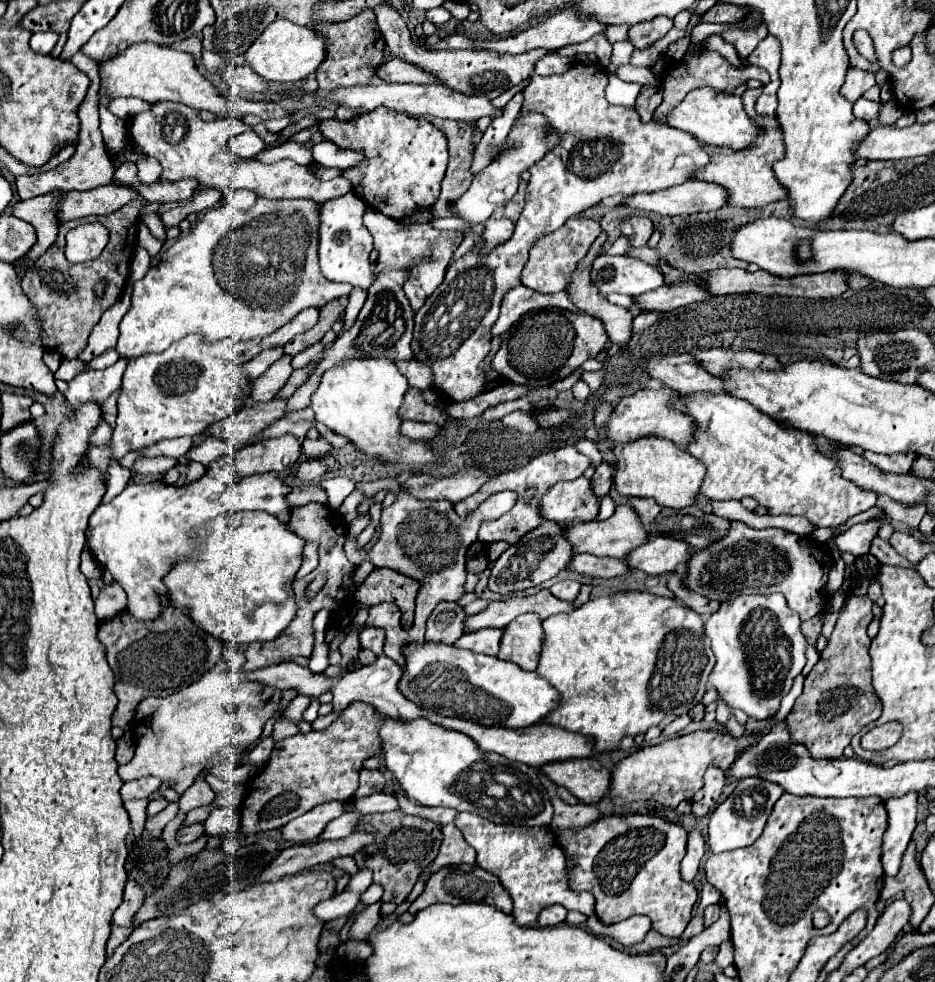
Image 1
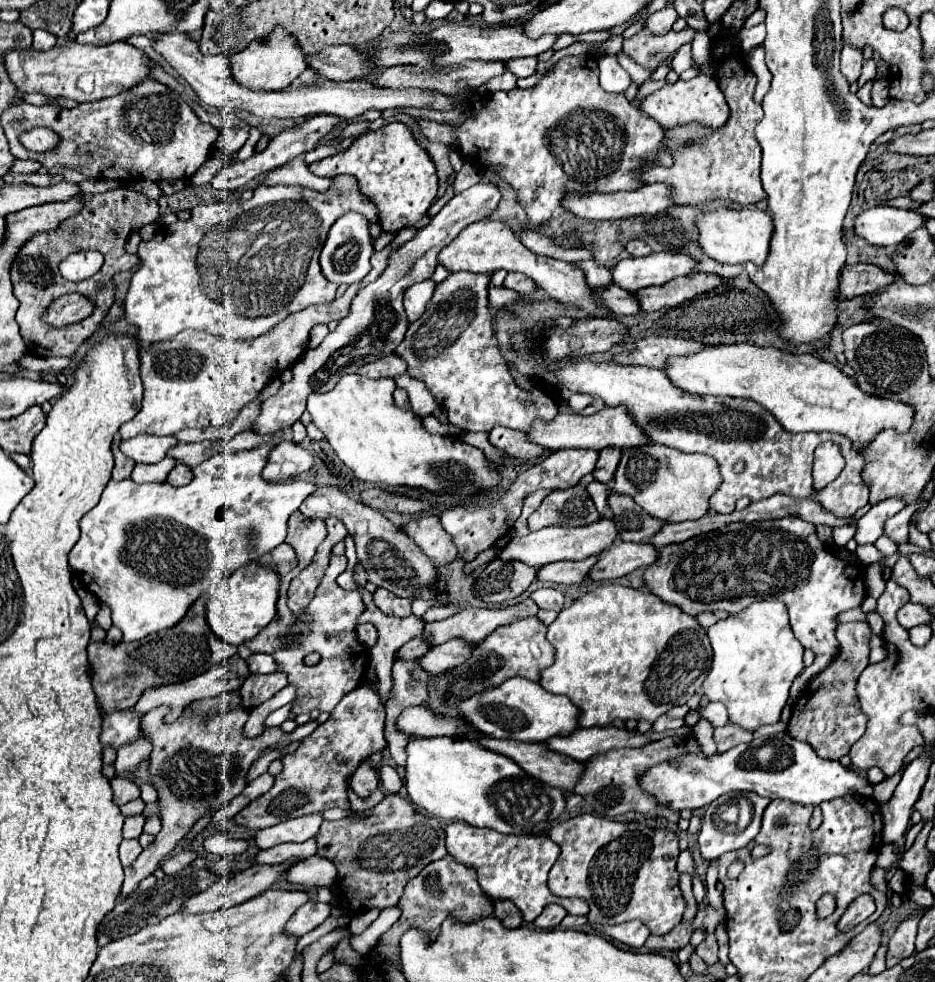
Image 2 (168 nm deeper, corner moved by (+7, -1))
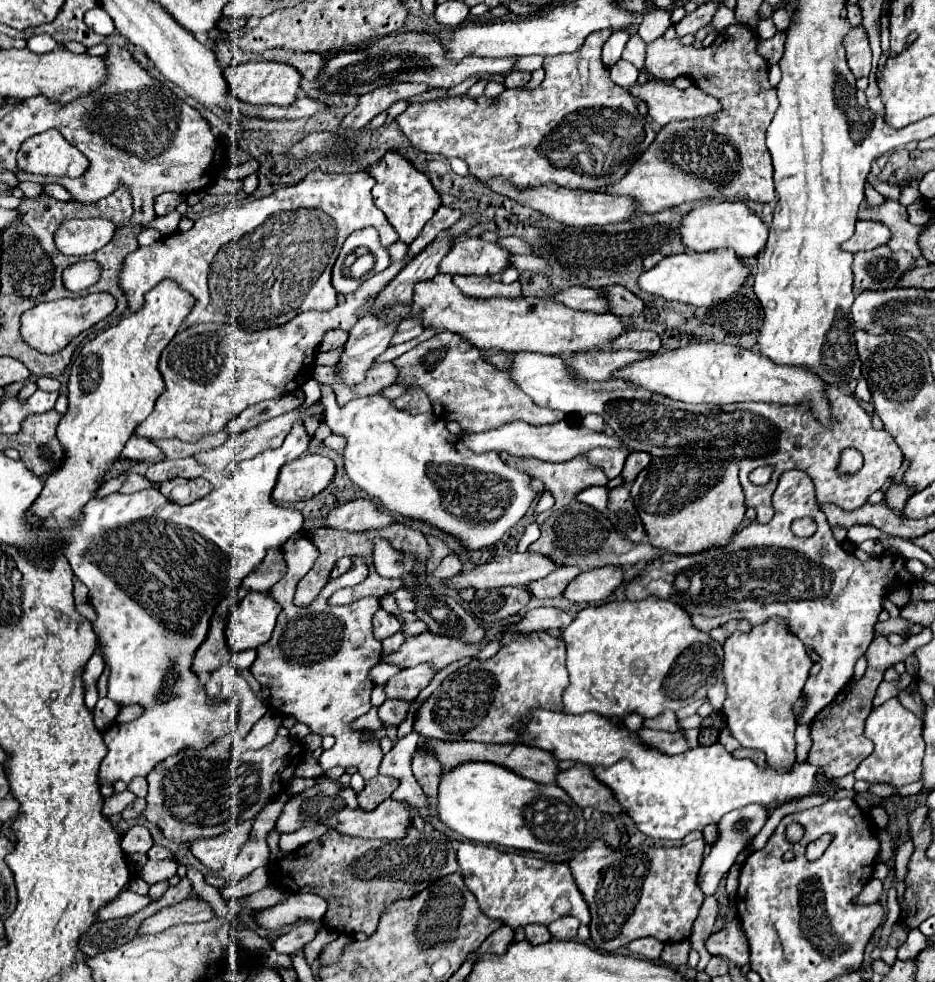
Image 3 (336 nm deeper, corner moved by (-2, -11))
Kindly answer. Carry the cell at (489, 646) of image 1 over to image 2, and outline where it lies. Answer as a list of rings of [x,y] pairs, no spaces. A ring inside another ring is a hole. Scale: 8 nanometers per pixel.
[[[451,640],[451,642],[445,642],[445,644],[439,644],[439,646],[431,646],[427,650],[427,654],[423,654],[417,664],[421,670],[425,670],[427,674],[435,676],[439,674],[441,670],[449,670],[453,666],[459,666],[463,664],[469,656],[471,656],[473,648],[469,646],[469,642],[463,642],[463,640]]]

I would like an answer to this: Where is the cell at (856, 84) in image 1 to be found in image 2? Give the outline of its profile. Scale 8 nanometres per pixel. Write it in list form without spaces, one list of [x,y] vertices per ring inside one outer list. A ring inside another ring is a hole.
[[[845,44],[841,52],[841,72],[847,76],[849,82],[855,82],[861,74],[861,64],[863,64],[863,54],[859,48]]]

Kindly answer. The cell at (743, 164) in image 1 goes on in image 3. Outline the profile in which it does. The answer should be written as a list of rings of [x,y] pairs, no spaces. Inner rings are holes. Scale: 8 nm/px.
[[[742,24],[724,28],[708,48],[684,46],[678,38],[656,38],[646,48],[646,70],[658,79],[688,76],[706,94],[720,100],[720,116],[666,124],[656,134],[648,152],[636,160],[628,176],[606,188],[608,194],[634,196],[646,214],[676,208],[686,202],[742,200],[768,204],[776,198],[772,160],[764,144],[766,128],[778,108],[776,88],[768,82],[768,64],[756,52],[756,32]]]

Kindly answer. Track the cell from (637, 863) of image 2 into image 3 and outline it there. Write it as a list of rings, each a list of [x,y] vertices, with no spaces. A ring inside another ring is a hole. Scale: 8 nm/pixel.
[[[594,840],[584,850],[576,852],[568,866],[572,870],[572,878],[578,890],[582,892],[586,904],[590,906],[592,914],[590,934],[594,944],[604,952],[614,952],[620,946],[626,946],[628,942],[642,936],[652,936],[660,942],[686,940],[690,936],[692,922],[698,916],[698,908],[704,900],[704,894],[698,886],[698,870],[702,866],[702,854],[704,854],[704,840],[694,840],[678,848],[656,848],[642,844],[630,850],[616,850],[608,846],[604,840]]]

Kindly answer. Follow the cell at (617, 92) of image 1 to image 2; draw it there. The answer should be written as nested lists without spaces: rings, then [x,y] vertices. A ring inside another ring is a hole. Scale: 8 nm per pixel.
[[[605,54],[599,58],[599,70],[601,70],[601,86],[607,92],[625,92],[631,84],[629,74],[619,66],[617,56]]]

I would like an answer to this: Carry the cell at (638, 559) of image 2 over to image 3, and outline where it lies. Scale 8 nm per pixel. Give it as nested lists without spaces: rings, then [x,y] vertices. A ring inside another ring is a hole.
[[[602,566],[592,568],[576,576],[572,584],[566,588],[564,596],[572,602],[598,602],[606,600],[622,582],[626,568],[618,566]]]

